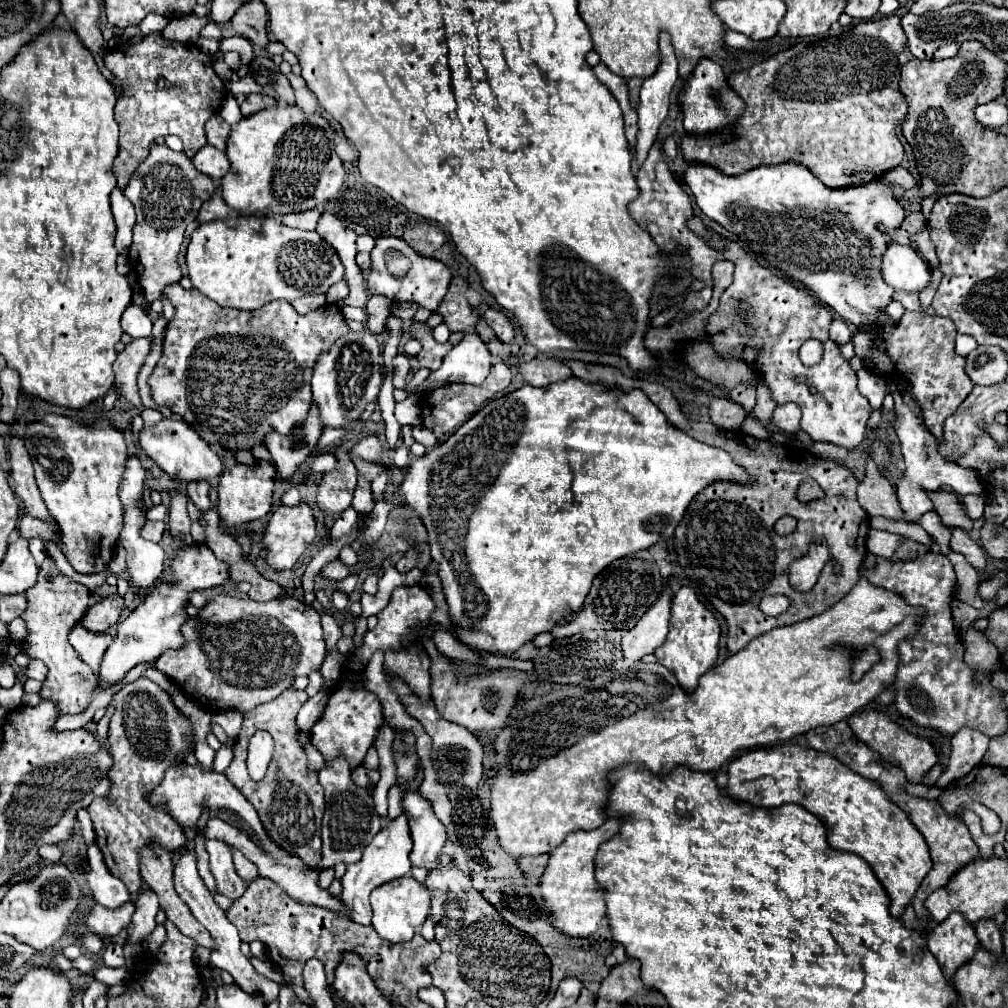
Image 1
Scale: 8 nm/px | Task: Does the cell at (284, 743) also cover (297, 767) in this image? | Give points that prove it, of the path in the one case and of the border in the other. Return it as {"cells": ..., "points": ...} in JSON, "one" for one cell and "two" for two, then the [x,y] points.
{"cells":"one","points":[[303,761]]}

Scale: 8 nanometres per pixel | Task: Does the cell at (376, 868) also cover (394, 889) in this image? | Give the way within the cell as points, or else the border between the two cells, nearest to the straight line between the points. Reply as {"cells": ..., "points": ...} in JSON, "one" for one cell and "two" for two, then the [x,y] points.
{"cells":"two","points":[[372,925],[371,892],[381,886],[381,884],[389,882],[389,880],[410,874]]}

